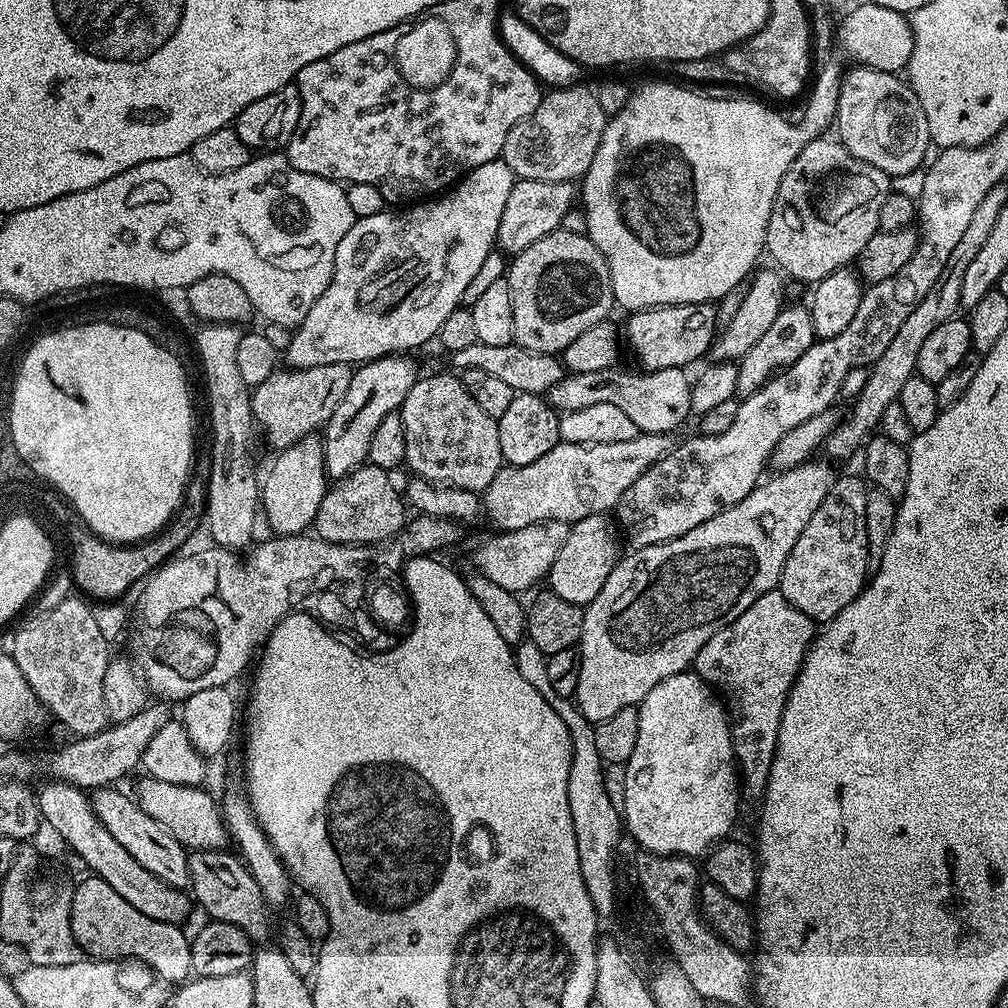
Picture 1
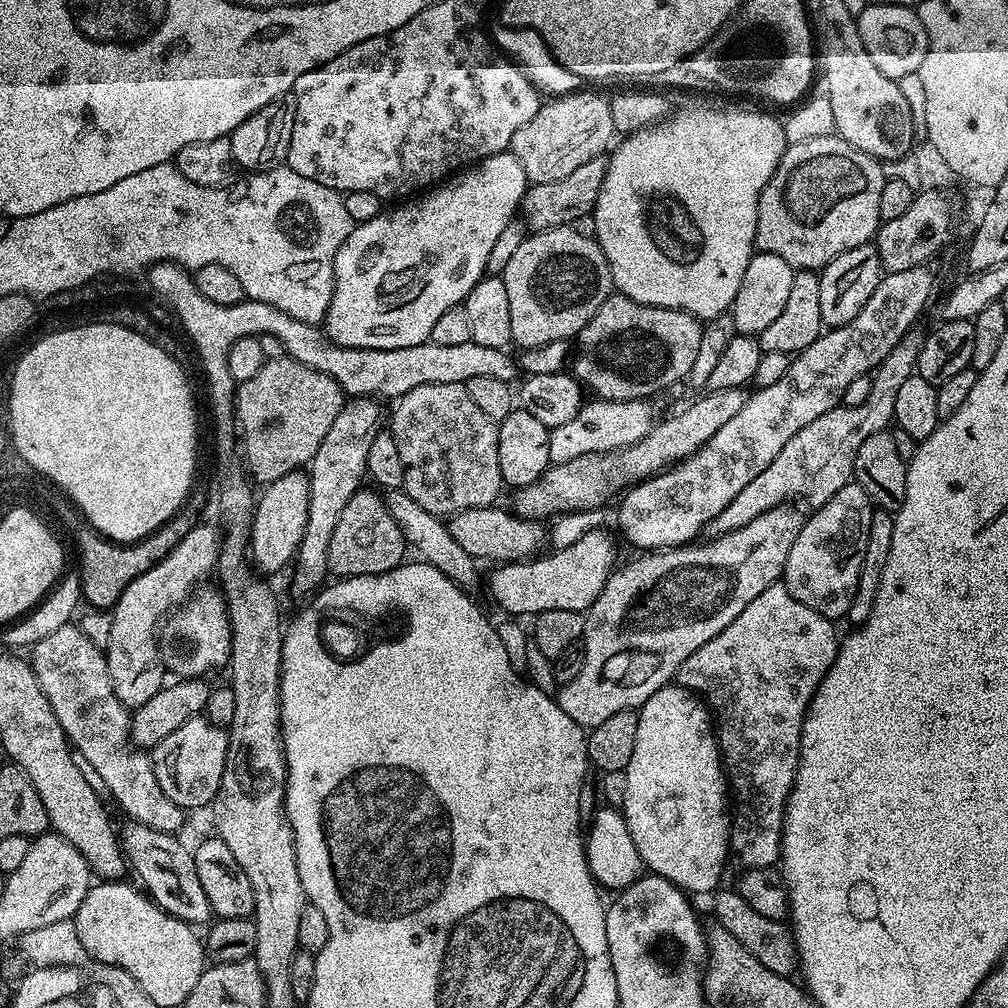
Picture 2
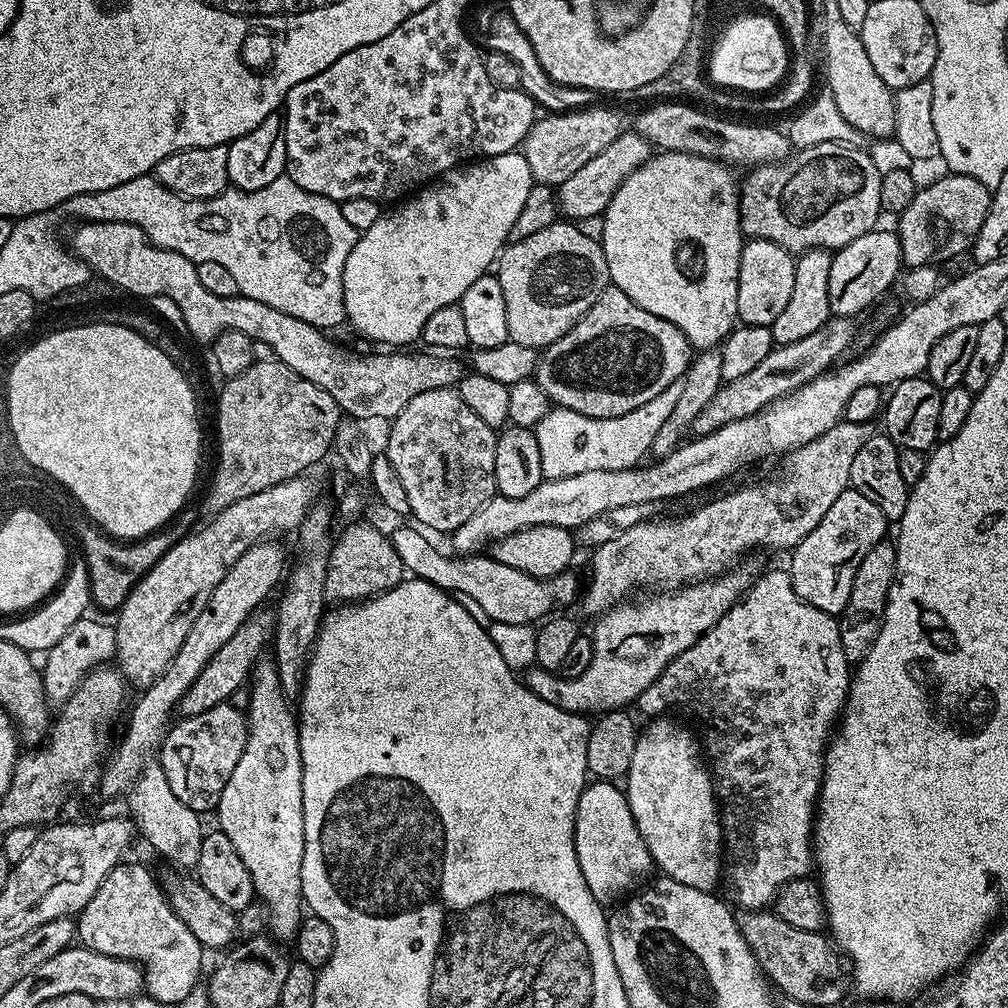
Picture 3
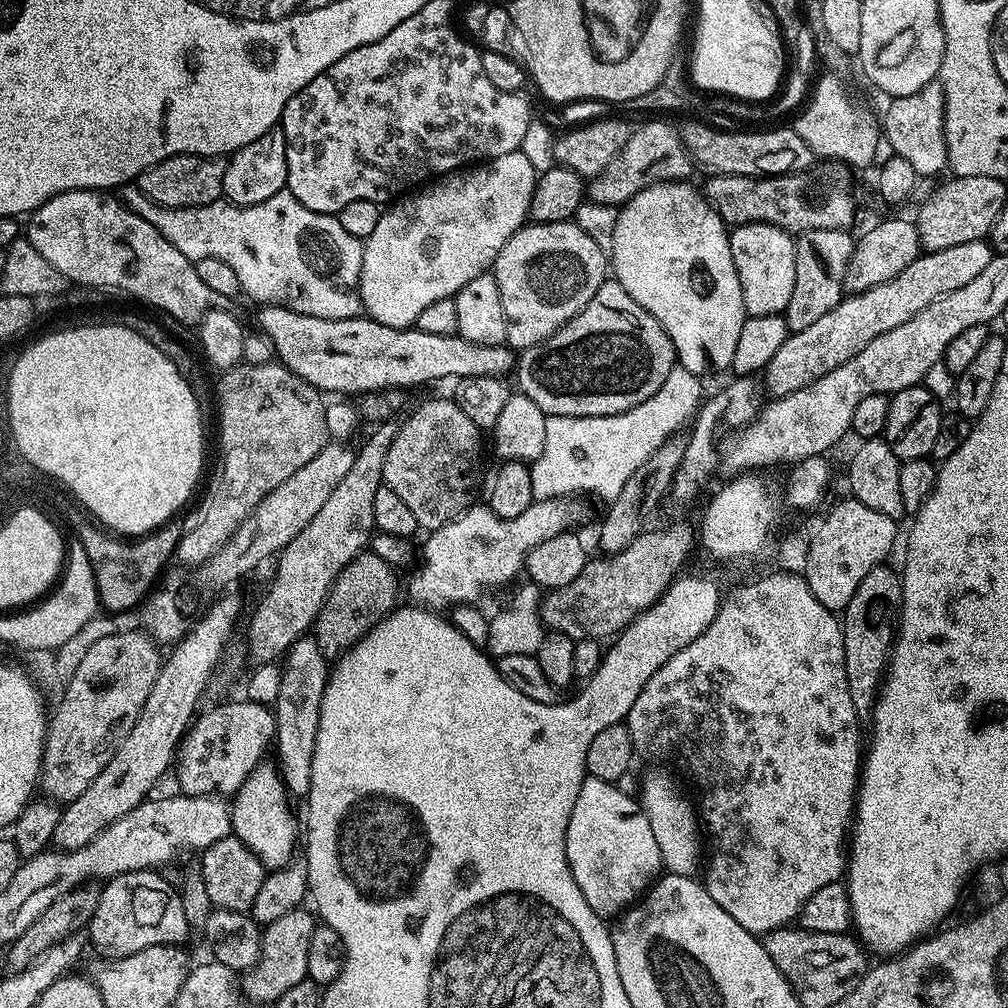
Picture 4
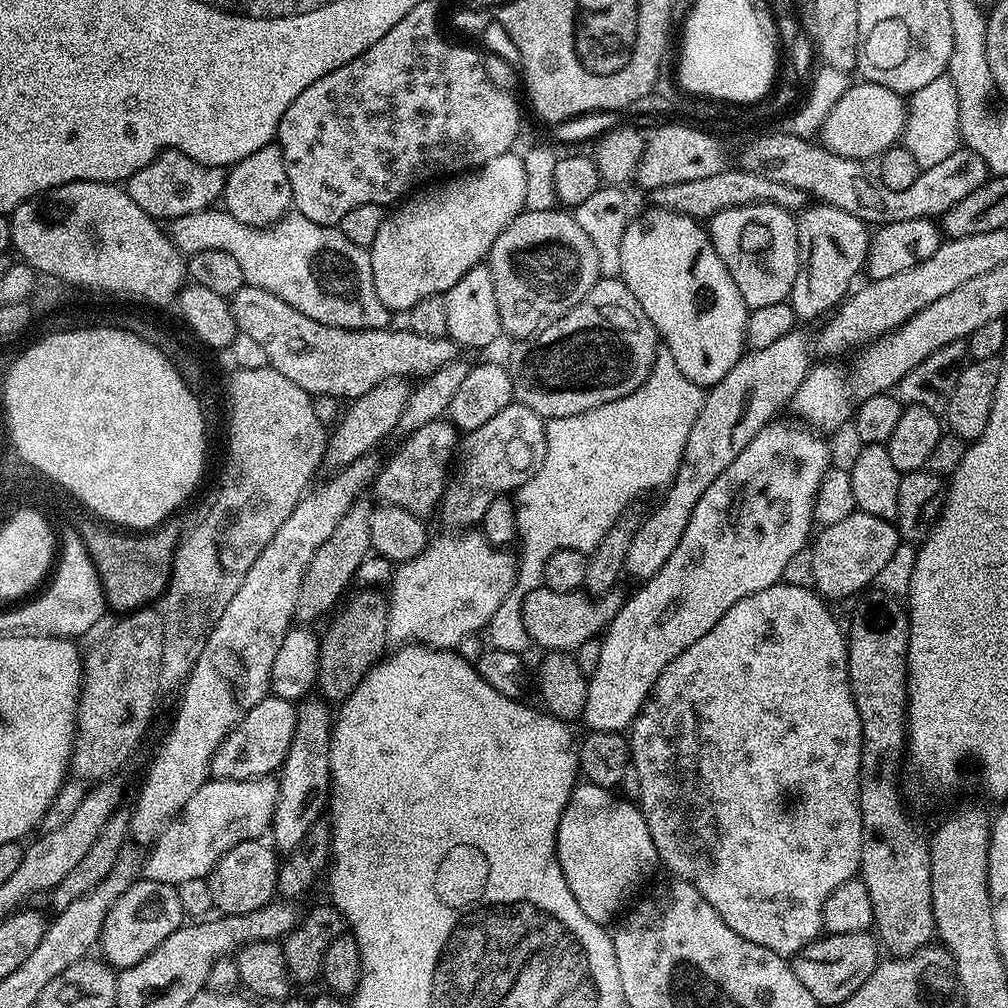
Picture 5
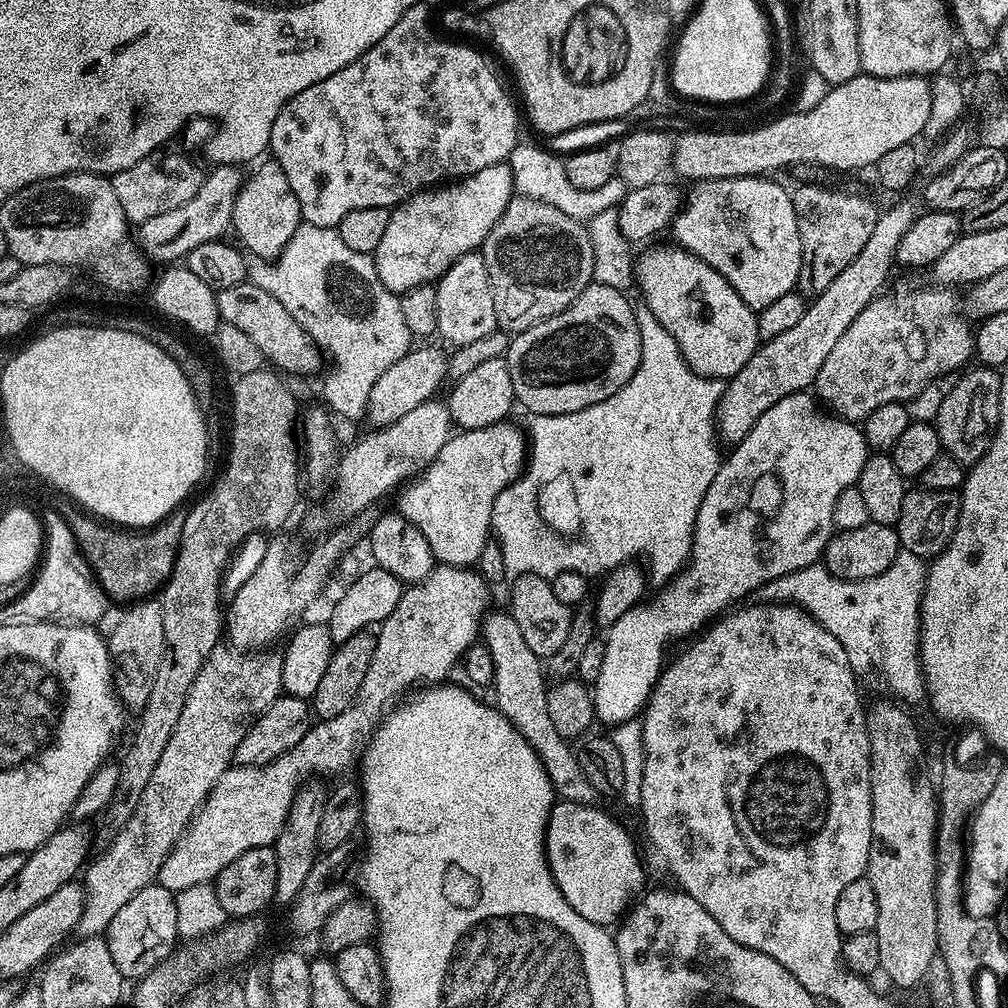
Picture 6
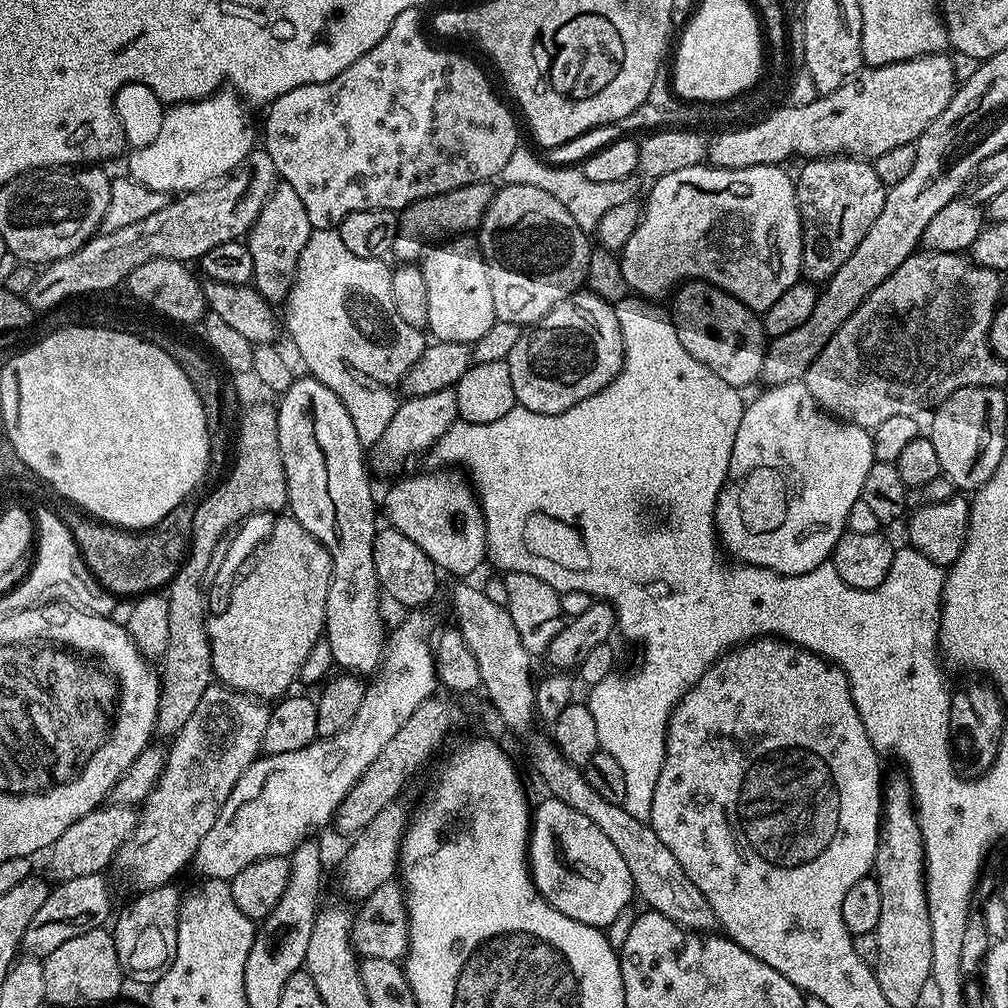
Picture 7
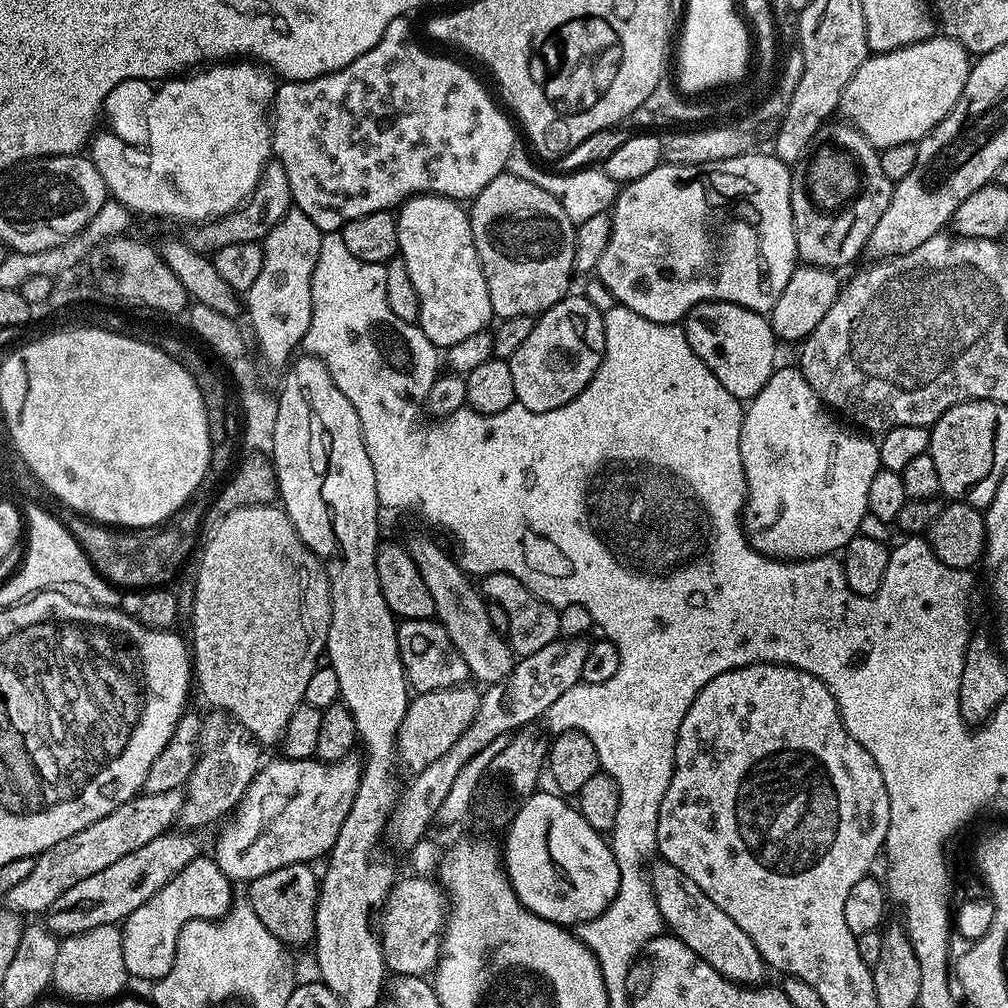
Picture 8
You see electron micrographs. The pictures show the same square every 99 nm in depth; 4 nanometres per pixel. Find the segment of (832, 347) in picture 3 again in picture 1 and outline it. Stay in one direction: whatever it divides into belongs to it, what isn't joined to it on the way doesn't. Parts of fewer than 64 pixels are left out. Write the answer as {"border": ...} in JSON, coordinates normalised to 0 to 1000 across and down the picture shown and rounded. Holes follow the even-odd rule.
{"border":[[[636,429],[621,438],[552,439],[530,458],[498,463],[478,488],[479,507],[482,512],[484,508],[489,525],[498,528],[518,526],[518,522],[530,522],[543,516],[557,516],[566,521],[582,511],[606,509],[617,490],[621,490],[645,462],[667,447],[667,436],[666,432]]]}

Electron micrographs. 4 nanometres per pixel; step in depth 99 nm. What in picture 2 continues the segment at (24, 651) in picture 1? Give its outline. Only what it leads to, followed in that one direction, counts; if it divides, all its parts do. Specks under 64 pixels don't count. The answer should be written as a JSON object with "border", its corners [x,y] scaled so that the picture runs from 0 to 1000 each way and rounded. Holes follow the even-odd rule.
{"border":[[[72,618],[59,622],[53,629],[40,634],[33,640],[32,660],[35,671],[38,673],[39,684],[46,689],[58,712],[59,719],[66,728],[68,739],[80,752],[80,755],[99,772],[98,777],[105,780],[116,798],[128,809],[127,812],[134,816],[149,819],[151,822],[162,825],[176,826],[183,815],[184,805],[175,797],[169,796],[153,769],[150,749],[143,744],[136,744],[129,737],[130,733],[130,707],[113,688],[109,680],[107,658],[100,642],[87,633],[80,624]]]}

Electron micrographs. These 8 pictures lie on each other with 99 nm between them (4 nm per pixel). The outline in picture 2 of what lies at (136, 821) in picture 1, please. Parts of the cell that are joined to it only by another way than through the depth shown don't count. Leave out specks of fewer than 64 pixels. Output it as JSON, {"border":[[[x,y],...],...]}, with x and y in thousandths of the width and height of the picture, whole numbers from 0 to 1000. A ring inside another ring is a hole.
{"border":[[[139,816],[125,817],[123,825],[121,821],[123,848],[130,864],[131,861],[135,864],[134,872],[141,878],[142,884],[150,889],[153,896],[163,905],[179,913],[186,913],[191,919],[199,919],[198,917],[202,916],[205,918],[206,909],[209,910],[211,904],[204,891],[204,883],[200,883],[200,875],[196,875],[196,863],[192,863],[191,842],[186,841],[178,833],[178,828],[151,822]]]}

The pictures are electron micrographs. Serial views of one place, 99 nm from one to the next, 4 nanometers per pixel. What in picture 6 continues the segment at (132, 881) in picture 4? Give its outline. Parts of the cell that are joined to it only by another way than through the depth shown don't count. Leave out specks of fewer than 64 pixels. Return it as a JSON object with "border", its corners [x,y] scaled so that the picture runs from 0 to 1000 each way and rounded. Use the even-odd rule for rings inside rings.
{"border":[[[157,875],[137,883],[137,887],[133,887],[133,891],[129,891],[129,895],[125,895],[117,907],[113,907],[113,915],[109,915],[105,926],[113,958],[117,958],[127,974],[139,973],[167,951],[176,939],[178,929],[175,890]]]}

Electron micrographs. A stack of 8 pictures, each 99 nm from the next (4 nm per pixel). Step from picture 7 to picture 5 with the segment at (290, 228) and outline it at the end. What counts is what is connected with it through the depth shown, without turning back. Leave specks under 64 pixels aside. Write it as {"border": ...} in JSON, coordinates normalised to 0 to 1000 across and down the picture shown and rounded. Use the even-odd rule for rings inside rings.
{"border":[[[277,142],[260,145],[260,149],[252,149],[248,157],[240,157],[240,161],[225,168],[220,206],[232,216],[236,216],[236,220],[249,226],[264,226],[287,213],[290,206],[290,189],[288,177],[284,177],[284,161],[280,157]]]}

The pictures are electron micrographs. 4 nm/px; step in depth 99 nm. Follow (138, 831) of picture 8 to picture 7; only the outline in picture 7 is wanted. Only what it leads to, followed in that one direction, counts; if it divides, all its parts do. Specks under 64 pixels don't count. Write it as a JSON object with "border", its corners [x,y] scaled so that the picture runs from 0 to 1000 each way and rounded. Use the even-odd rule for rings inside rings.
{"border":[[[108,797],[106,800],[94,802],[85,812],[77,812],[62,831],[58,831],[47,842],[48,861],[52,864],[51,872],[59,875],[69,871],[81,871],[81,867],[103,865],[106,857],[110,858],[115,851],[115,845],[129,831],[135,822],[137,806],[134,801],[125,798]]]}

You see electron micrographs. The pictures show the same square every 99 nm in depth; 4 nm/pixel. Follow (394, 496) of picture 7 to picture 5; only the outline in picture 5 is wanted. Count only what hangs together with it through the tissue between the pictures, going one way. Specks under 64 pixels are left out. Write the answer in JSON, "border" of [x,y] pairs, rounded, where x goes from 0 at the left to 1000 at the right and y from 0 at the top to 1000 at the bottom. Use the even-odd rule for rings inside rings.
{"border":[[[510,397],[480,423],[459,432],[454,442],[456,464],[443,477],[435,503],[435,510],[446,524],[477,519],[490,495],[520,483],[536,468],[542,452],[541,420],[532,408]]]}

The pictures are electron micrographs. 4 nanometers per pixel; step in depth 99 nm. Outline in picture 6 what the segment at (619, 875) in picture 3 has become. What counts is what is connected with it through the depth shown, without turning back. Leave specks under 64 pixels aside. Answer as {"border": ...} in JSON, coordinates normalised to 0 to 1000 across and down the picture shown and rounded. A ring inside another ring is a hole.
{"border":[[[564,794],[549,797],[540,842],[544,845],[544,858],[550,875],[554,883],[558,883],[558,891],[562,891],[562,895],[565,895],[565,899],[573,903],[577,911],[581,911],[581,915],[596,919],[610,918],[640,884],[639,857],[631,846],[631,837],[627,834],[626,827],[605,807],[598,806],[595,800],[570,798]]]}

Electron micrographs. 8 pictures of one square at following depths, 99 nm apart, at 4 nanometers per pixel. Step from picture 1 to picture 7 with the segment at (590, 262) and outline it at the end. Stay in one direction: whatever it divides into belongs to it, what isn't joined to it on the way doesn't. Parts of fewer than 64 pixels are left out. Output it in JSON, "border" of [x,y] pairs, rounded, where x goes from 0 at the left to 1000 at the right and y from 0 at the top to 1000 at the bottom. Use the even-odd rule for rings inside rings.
{"border":[[[506,183],[493,186],[474,227],[476,250],[486,272],[486,289],[490,292],[492,315],[498,319],[527,323],[546,312],[554,300],[568,290],[576,289],[582,279],[583,262],[588,252],[588,247],[583,246],[583,236],[585,238],[584,231],[573,224],[562,204],[540,188],[531,185]]]}

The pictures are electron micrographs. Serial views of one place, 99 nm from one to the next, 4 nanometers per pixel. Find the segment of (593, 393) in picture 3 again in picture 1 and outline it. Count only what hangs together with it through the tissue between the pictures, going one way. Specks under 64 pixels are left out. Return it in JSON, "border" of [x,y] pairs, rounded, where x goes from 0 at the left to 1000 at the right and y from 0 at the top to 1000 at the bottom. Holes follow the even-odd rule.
{"border":[[[658,302],[655,306],[637,306],[626,311],[623,317],[621,341],[627,344],[631,357],[639,369],[664,367],[666,364],[682,366],[683,361],[703,352],[712,333],[710,307],[701,302]]]}

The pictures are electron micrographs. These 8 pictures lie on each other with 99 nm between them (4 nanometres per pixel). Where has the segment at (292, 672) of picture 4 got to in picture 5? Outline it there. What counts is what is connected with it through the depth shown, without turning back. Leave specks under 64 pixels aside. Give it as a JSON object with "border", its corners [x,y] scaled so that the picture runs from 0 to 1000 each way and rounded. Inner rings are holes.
{"border":[[[306,688],[294,698],[292,736],[284,744],[284,752],[276,767],[276,792],[270,809],[269,836],[273,844],[285,847],[304,831],[308,819],[322,809],[327,793],[329,765],[327,764],[327,736],[331,706],[326,695],[313,688]]]}

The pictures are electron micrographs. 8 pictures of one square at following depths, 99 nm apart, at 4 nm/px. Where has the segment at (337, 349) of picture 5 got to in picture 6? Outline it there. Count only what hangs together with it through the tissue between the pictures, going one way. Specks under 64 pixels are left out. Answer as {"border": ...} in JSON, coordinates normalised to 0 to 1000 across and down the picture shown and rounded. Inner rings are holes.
{"border":[[[243,280],[217,287],[214,299],[219,318],[244,330],[255,341],[256,347],[260,347],[263,358],[271,366],[292,373],[312,374],[319,358],[317,344],[311,339],[308,331],[304,331],[304,327],[300,327],[300,323],[296,323],[296,319],[292,319],[292,315],[288,315],[284,304],[280,304],[272,292],[260,288],[255,282]]]}

